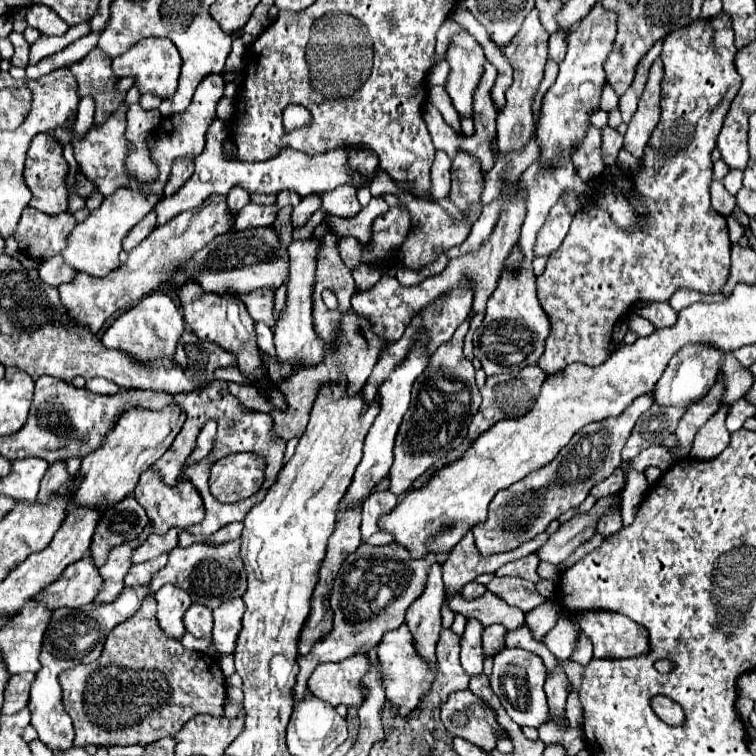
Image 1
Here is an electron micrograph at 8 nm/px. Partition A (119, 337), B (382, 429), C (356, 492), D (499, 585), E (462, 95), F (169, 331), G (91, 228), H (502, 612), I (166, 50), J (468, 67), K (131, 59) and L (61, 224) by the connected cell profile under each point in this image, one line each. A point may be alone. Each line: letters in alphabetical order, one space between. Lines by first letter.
A F
B C
D
E J
G
H
I K
L

